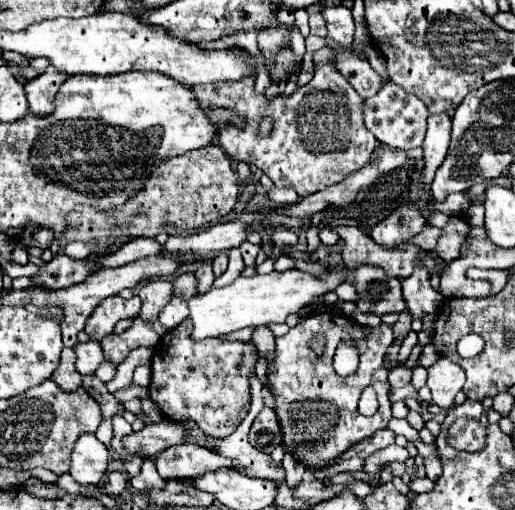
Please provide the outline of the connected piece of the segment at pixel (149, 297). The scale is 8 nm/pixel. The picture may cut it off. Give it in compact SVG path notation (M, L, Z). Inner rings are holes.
M148 280L148 282L140 288L140 292L138 292L138 296L142 298L140 316L146 318L146 320L150 320L150 322L154 324L154 330L156 330L160 336L164 336L166 330L158 324L156 316L158 316L158 312L170 302L170 294L172 294L172 284L170 284L170 282L164 282L164 280Z

